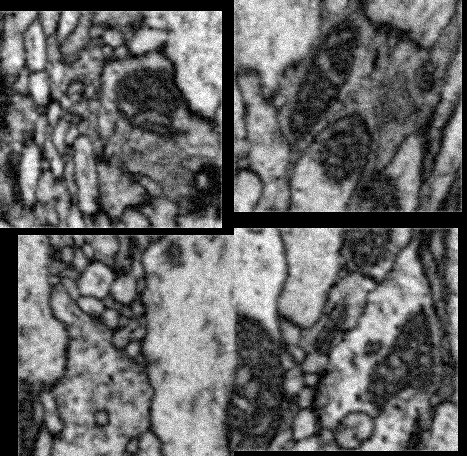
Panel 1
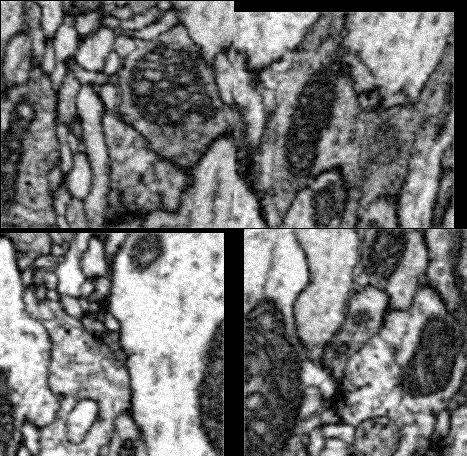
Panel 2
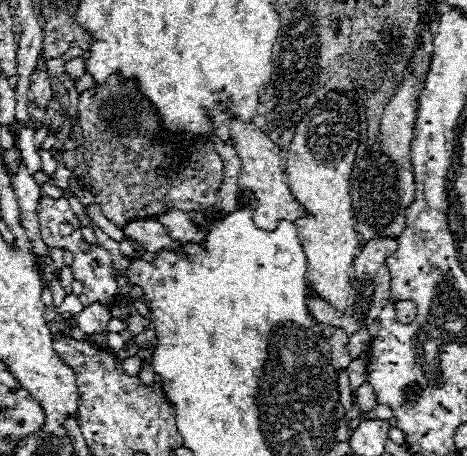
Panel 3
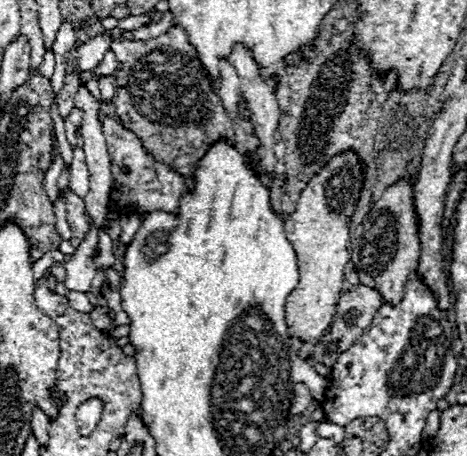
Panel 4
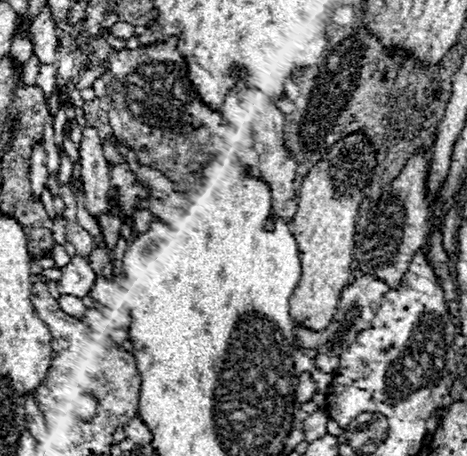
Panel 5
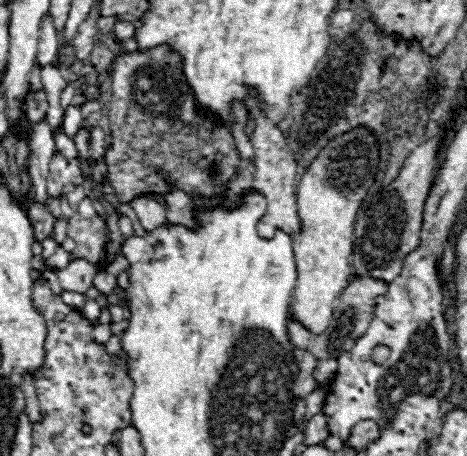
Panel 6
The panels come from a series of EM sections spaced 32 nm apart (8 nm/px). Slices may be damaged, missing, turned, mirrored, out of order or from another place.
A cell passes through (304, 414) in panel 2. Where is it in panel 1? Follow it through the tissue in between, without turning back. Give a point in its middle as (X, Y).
(293, 383)

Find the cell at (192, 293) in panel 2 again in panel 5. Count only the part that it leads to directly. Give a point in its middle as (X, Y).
(209, 294)

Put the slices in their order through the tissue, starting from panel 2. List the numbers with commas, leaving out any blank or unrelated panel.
2, 4, 5, 1, 6, 3

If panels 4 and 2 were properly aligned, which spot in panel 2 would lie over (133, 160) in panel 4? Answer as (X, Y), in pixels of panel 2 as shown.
(134, 161)

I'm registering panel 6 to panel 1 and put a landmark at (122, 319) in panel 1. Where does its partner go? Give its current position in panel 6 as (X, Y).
(105, 313)

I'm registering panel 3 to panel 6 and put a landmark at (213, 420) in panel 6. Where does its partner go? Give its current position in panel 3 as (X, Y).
(263, 419)

